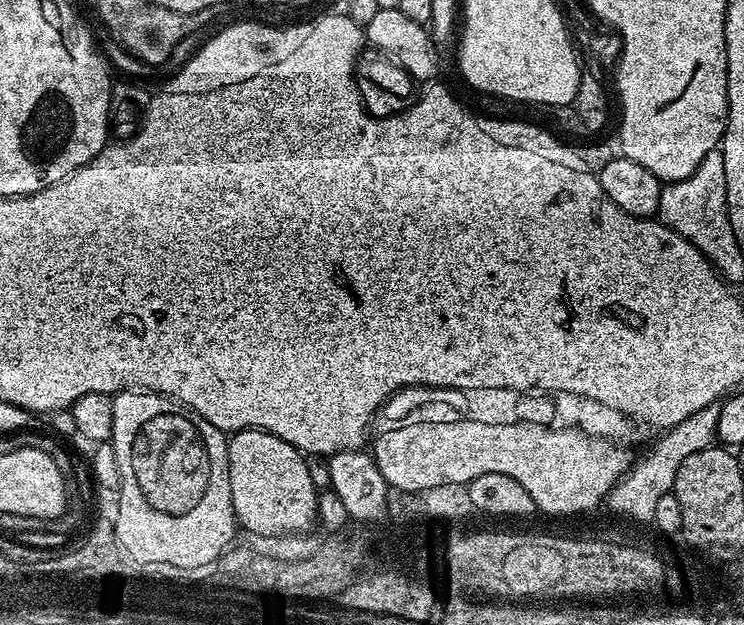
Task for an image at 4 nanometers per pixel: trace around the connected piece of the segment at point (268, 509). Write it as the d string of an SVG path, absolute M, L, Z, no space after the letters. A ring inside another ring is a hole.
M245 430L235 433L228 441L228 469L234 514L241 529L260 535L291 533L293 530L303 529L303 524L317 515L318 490L314 482L310 482L310 470L305 453L290 446L290 442L282 442L282 438L278 438L273 432Z

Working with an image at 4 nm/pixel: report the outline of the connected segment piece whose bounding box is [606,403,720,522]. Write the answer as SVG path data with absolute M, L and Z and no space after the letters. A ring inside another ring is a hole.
M714 403L690 414L678 426L667 429L664 436L644 457L633 463L630 471L625 474L615 486L609 490L606 497L606 508L616 516L625 516L628 520L645 520L651 522L654 518L654 509L664 496L672 492L674 478L678 474L678 466L690 458L690 454L698 454L698 450L706 450L717 443L716 427L720 404Z

